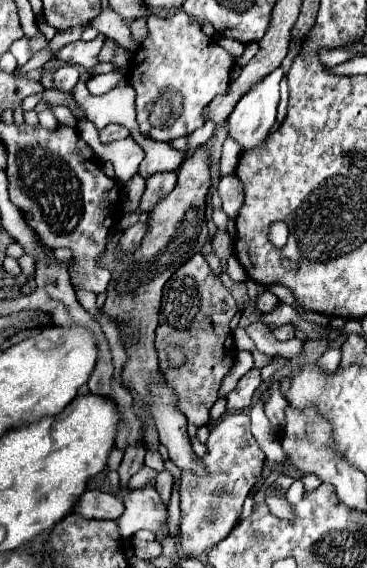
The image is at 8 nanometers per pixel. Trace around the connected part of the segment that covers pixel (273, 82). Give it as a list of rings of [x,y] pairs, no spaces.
[[[277,67],[271,75],[267,75],[261,83],[257,83],[233,109],[233,113],[229,115],[229,121],[227,121],[227,129],[229,129],[229,135],[239,143],[239,147],[243,151],[249,151],[249,149],[255,149],[255,147],[261,147],[265,145],[267,141],[267,135],[275,123],[275,115],[277,115],[277,105],[279,105],[279,81],[283,79],[283,69]]]

